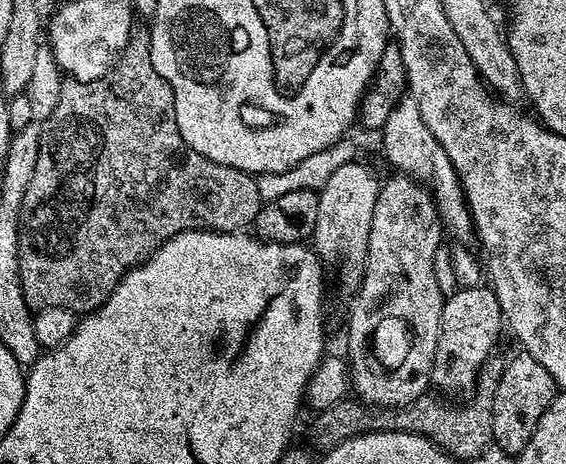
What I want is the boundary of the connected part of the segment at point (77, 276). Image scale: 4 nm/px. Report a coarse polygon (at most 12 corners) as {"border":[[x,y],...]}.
{"border":[[134,23],[66,79],[20,210],[30,309],[94,312],[180,232],[248,229]]}

